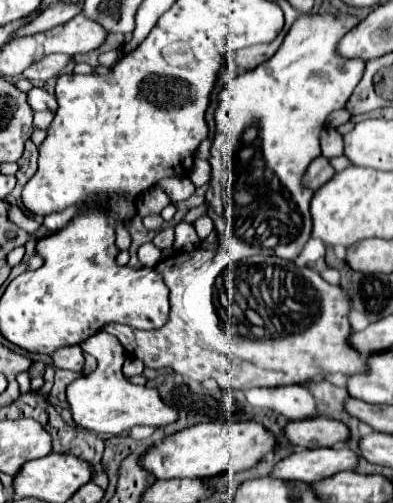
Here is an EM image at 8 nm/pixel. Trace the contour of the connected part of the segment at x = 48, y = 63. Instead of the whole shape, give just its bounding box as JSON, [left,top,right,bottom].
[24,54,70,80]

